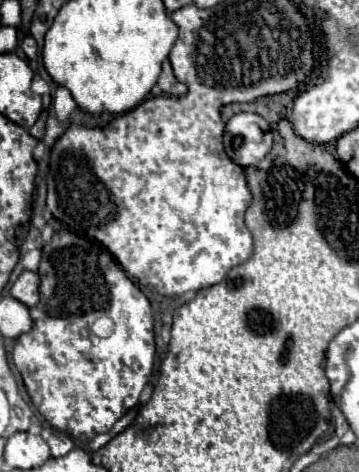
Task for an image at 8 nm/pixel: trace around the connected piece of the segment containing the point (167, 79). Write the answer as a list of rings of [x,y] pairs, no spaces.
[[[167,60],[163,62],[163,72],[161,72],[157,84],[159,84],[159,88],[161,88],[165,94],[169,94],[169,96],[183,96],[183,94],[187,92],[187,86],[175,80],[175,76],[173,76],[173,72],[171,72],[171,64],[169,64]]]

